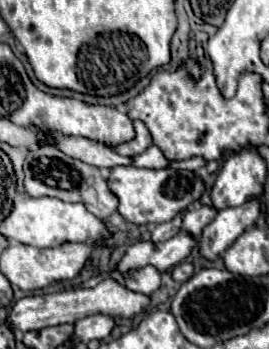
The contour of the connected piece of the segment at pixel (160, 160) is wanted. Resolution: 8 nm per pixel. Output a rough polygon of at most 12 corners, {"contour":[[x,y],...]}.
{"contour":[[151,145],[133,157],[133,165],[165,169],[171,161]]}

